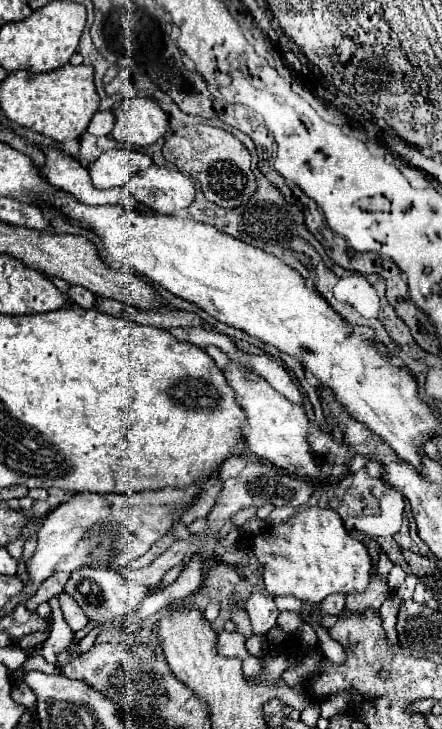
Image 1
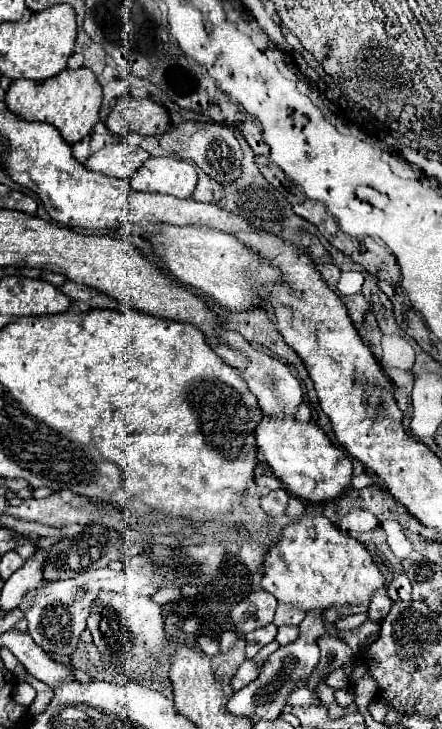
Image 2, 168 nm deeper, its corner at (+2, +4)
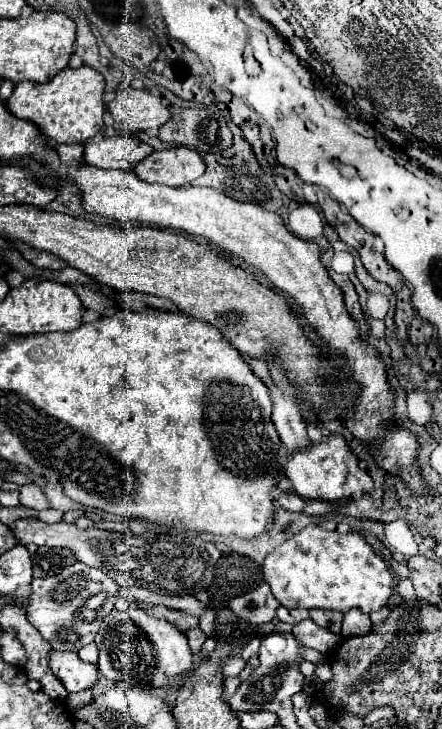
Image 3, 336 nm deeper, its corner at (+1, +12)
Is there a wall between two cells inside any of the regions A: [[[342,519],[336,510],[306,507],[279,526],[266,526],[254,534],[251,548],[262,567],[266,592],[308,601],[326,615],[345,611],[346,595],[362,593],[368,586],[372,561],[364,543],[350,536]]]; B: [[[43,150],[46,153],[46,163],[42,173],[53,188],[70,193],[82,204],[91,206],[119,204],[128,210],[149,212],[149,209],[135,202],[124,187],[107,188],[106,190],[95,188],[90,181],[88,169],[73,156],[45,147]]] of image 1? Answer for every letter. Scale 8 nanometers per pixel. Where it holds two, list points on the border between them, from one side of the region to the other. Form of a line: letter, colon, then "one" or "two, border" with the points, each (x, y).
A: two, border (345, 595), (340, 591), (336, 591), (333, 594), (329, 594), (318, 606)
B: one

